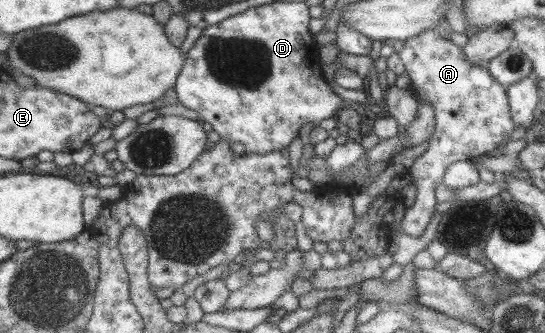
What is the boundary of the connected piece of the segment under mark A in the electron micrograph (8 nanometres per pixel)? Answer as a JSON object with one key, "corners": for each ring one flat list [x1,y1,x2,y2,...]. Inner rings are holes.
{"corners":[[437,26,423,29,418,35,405,39,398,56,404,64,405,74,409,76,410,85,414,86,414,97,417,104,429,103,435,119,434,131,427,140,425,152,419,155,407,170,411,182,416,186,413,205,404,210,404,215,399,222,399,232,393,230,389,225,390,237,394,237,396,234,418,237,423,234,424,228,429,224,428,220,434,213,435,204,437,204,435,190,442,182,445,169,454,162,469,161,471,158,497,149,500,144,509,140,509,134,515,128,515,124,510,115,505,87,491,78,486,67,471,64,467,59,464,59,463,49,450,39,443,38]]}

